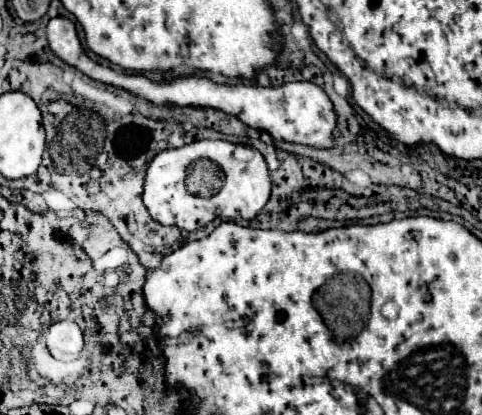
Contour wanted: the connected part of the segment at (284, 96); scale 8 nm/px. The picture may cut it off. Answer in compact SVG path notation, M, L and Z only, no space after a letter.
M55 17L47 23L47 41L49 41L51 51L61 61L79 69L87 77L101 81L101 83L107 83L107 85L113 85L113 87L127 89L135 95L145 97L151 103L161 103L161 105L171 103L171 105L181 105L181 107L189 107L189 105L213 107L213 109L219 109L219 111L225 111L229 115L239 117L249 127L255 127L259 131L267 131L273 139L311 145L311 147L319 147L319 149L333 147L333 129L335 129L337 117L333 111L333 103L329 101L325 91L321 87L317 87L315 83L299 81L299 83L285 83L279 87L259 87L259 85L245 85L245 83L221 85L221 83L209 81L207 77L195 77L195 75L183 75L183 77L177 77L173 81L155 83L155 81L147 79L145 75L117 73L111 67L103 67L85 55L81 43L79 43L75 25L67 17Z

